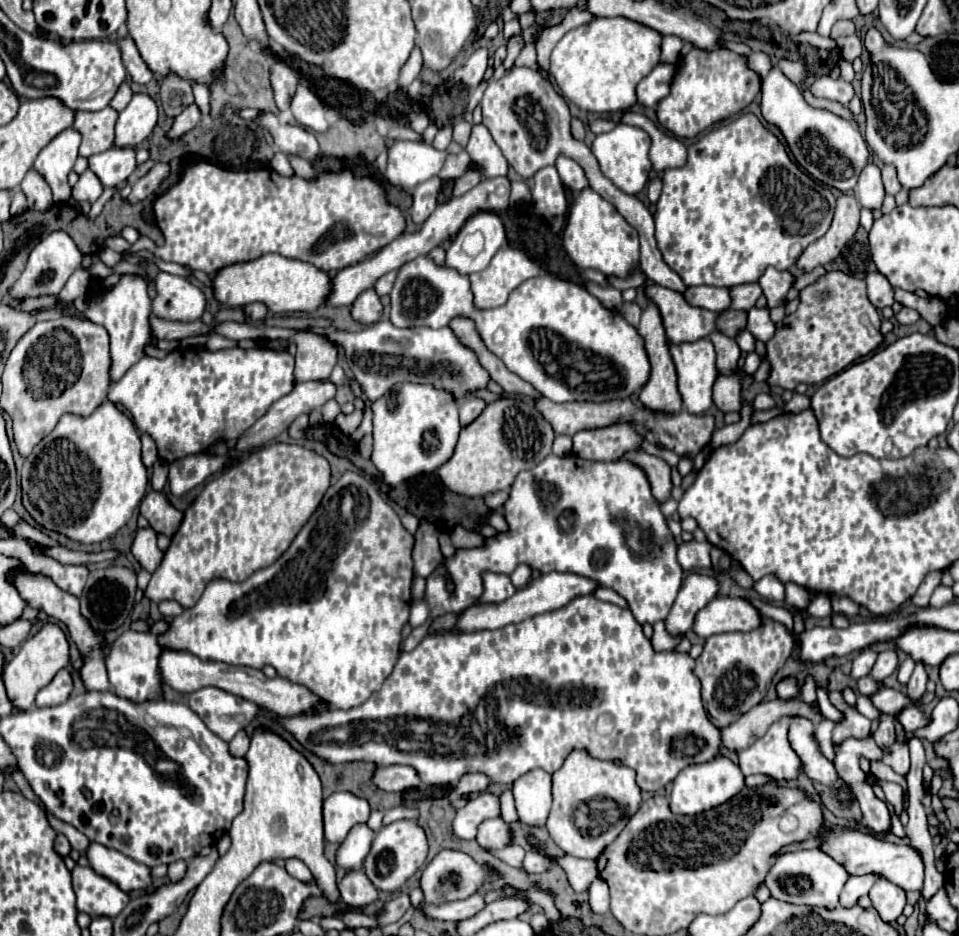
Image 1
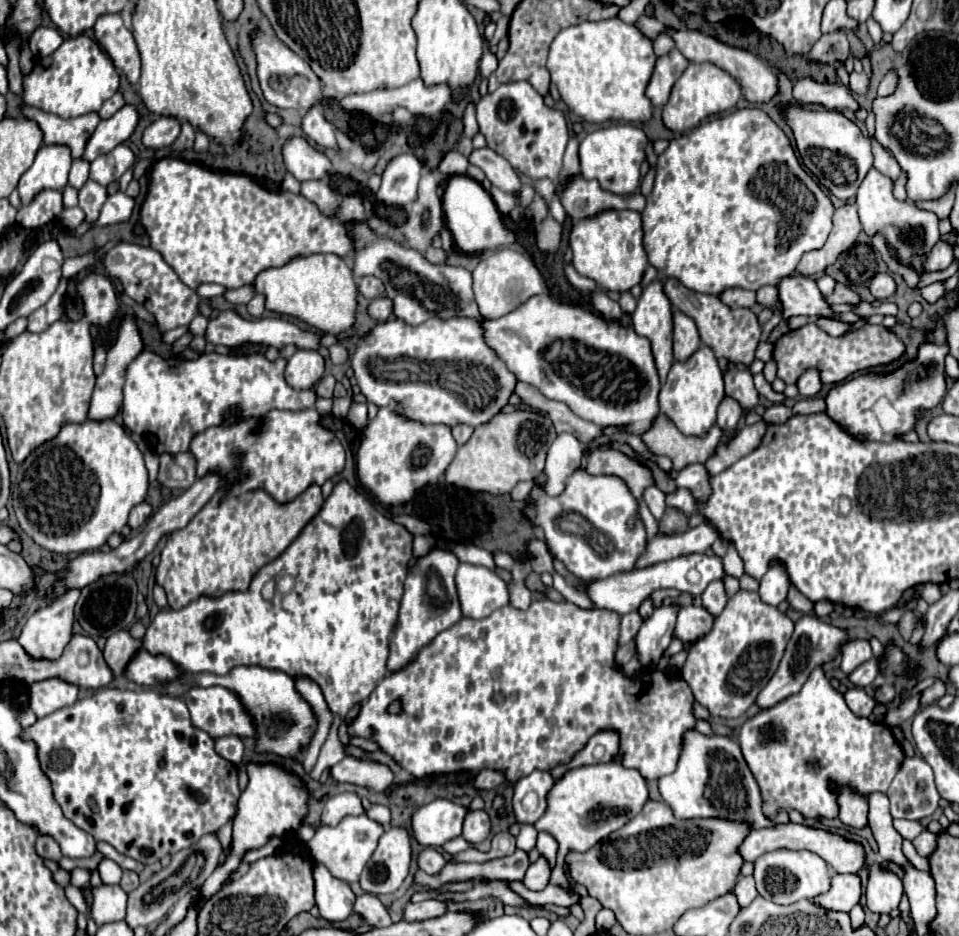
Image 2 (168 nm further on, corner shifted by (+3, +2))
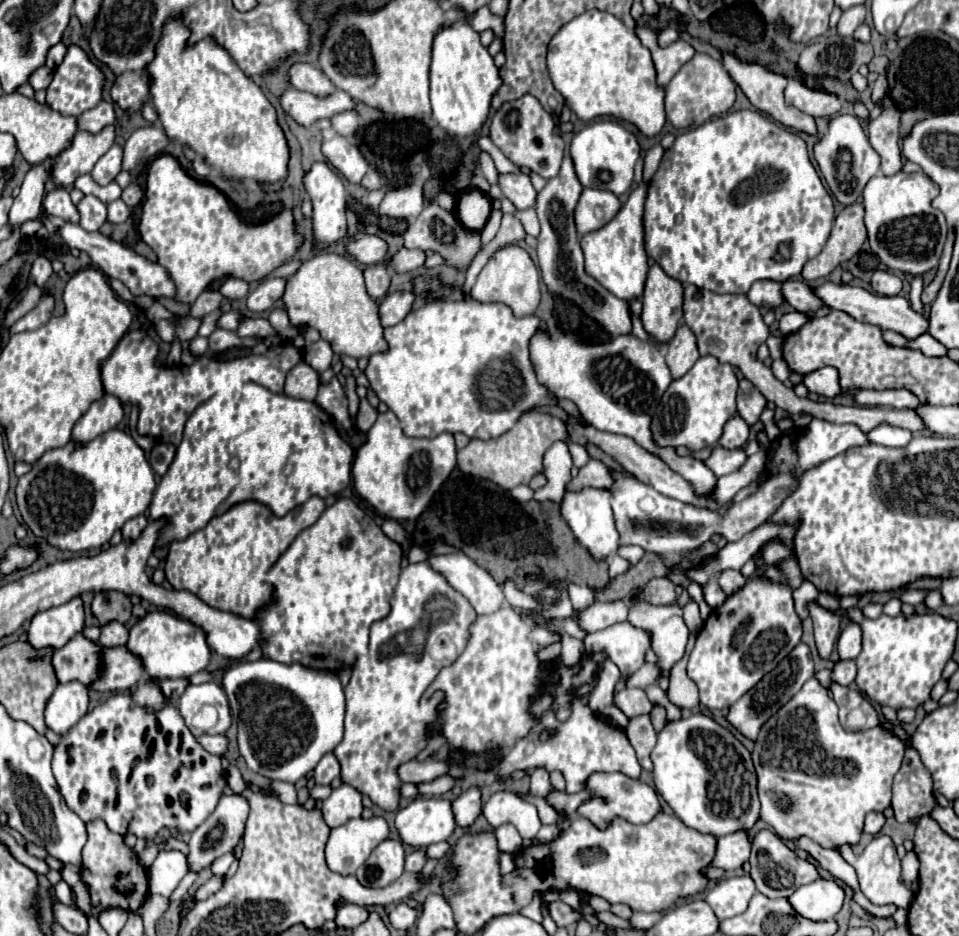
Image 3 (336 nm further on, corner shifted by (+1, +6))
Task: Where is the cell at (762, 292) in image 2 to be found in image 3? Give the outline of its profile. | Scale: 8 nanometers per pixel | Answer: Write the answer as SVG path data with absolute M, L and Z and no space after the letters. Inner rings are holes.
M786 280L780 284L782 296L784 300L798 312L804 310L818 310L822 304L820 300L816 300L816 296L812 296L812 288L806 282L798 282L798 280Z

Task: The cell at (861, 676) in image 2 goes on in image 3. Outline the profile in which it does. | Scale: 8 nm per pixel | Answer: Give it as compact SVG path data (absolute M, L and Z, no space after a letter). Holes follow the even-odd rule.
M840 660L832 670L832 680L842 686L850 686L856 680L856 672L858 672L858 668L856 668L854 660L846 660L846 662Z

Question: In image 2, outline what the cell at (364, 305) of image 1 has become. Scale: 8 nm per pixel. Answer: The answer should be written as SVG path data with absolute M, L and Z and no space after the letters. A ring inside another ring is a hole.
M382 296L382 298L376 298L370 306L368 306L368 314L376 320L376 322L386 322L390 316L392 316L392 310L394 310L394 304L390 298Z

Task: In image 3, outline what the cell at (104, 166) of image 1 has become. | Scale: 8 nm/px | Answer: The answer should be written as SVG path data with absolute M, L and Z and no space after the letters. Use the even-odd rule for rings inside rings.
M114 144L114 146L96 162L94 170L90 172L92 178L94 178L94 182L100 184L100 186L110 184L110 182L116 178L116 174L122 170L122 156L124 156L124 148L118 146L118 144Z

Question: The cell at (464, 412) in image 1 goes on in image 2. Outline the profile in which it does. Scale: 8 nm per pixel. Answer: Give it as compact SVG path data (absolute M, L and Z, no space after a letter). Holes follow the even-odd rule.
M454 426L454 428L452 428L452 436L454 436L454 440L458 442L458 446L466 444L468 438L472 436L472 432L474 432L472 426Z

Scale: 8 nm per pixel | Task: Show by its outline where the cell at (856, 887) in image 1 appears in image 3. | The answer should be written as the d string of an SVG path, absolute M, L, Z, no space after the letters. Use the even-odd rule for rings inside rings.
M818 878L812 884L798 888L788 900L800 916L810 920L828 920L840 912L844 898L844 888L834 878Z

